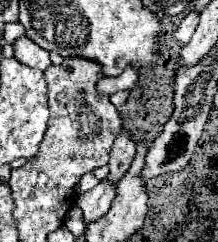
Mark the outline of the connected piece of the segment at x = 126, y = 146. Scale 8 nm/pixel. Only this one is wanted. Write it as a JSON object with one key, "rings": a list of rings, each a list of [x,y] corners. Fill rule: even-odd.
{"rings":[[[122,127],[120,135],[114,139],[108,167],[120,167],[120,171],[110,171],[110,179],[116,183],[122,177],[122,171],[128,171],[130,163],[134,159],[134,141],[128,129]]]}

